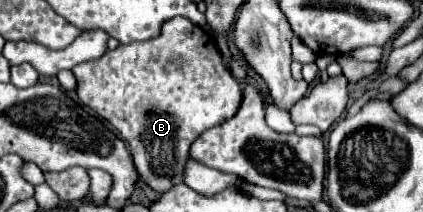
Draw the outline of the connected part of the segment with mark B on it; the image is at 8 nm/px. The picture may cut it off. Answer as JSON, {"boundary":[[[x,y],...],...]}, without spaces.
{"boundary":[[[184,16],[168,20],[158,38],[120,44],[96,60],[74,66],[72,72],[83,106],[107,120],[128,142],[140,180],[158,196],[184,182],[192,142],[202,132],[230,120],[242,100],[240,84],[230,74],[212,36]]]}

